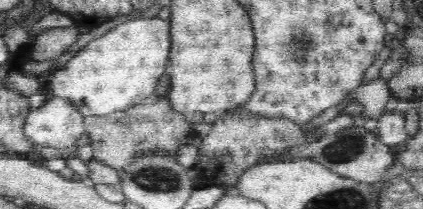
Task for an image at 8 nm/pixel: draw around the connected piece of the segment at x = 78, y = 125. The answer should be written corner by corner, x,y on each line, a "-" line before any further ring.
58,97
49,98
42,106
32,108
26,115
23,130
25,135
38,147
47,145
56,149
76,146
76,141
85,133
84,118
70,101

